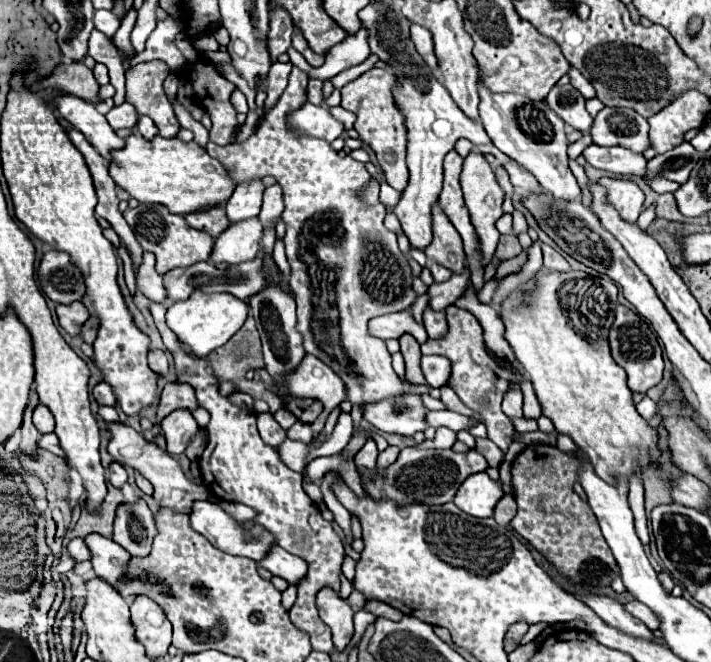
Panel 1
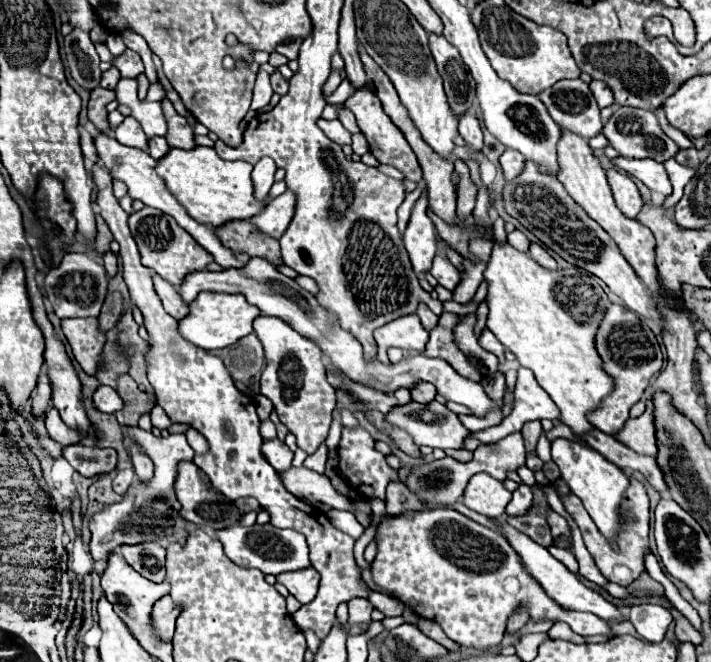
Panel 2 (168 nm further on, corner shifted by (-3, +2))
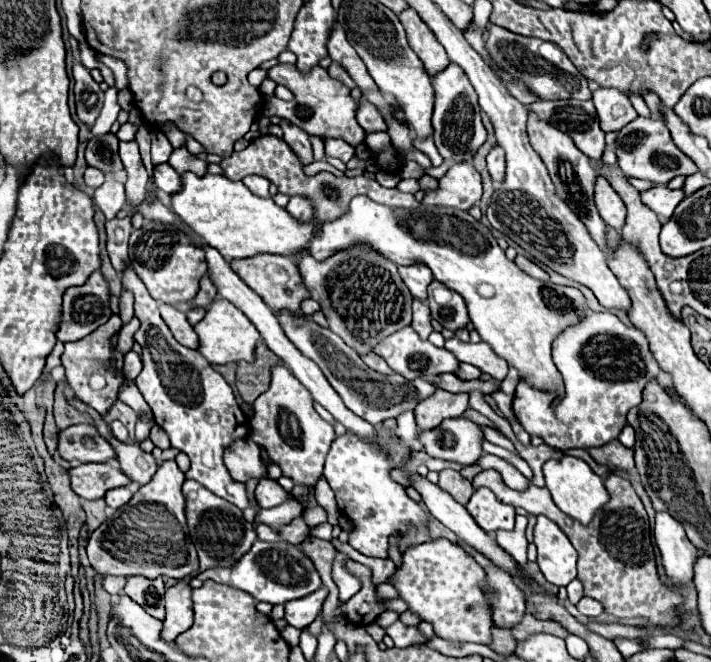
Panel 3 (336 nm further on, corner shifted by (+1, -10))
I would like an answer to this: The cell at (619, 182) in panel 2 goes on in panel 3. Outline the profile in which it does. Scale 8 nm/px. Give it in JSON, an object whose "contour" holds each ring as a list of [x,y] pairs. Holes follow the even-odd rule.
{"contour":[[[598,176],[596,178],[596,186],[594,186],[594,202],[596,202],[596,208],[600,212],[600,218],[620,230],[626,222],[626,206],[622,202],[622,198],[614,192],[614,188],[608,184],[606,178]]]}

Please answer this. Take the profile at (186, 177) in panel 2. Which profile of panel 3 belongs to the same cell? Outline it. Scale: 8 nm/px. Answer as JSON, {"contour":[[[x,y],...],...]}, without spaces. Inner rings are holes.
{"contour":[[[192,172],[182,174],[182,190],[172,196],[174,212],[186,222],[194,234],[198,234],[204,244],[216,248],[228,262],[240,258],[252,258],[258,254],[280,254],[298,258],[302,250],[308,250],[316,260],[326,260],[334,252],[342,252],[354,246],[368,246],[374,252],[380,252],[386,260],[392,260],[396,266],[412,266],[412,264],[426,264],[434,278],[442,282],[446,288],[458,292],[468,308],[470,322],[480,334],[480,338],[492,346],[492,350],[504,358],[510,366],[514,366],[522,378],[526,378],[536,388],[544,388],[550,392],[562,392],[562,376],[554,366],[550,348],[552,340],[570,324],[576,324],[584,316],[584,296],[576,288],[556,286],[552,282],[534,280],[532,276],[524,274],[512,260],[506,258],[504,250],[498,246],[496,238],[490,230],[474,220],[468,212],[460,212],[458,208],[440,208],[432,206],[418,206],[414,210],[406,208],[390,208],[370,200],[368,196],[352,198],[348,212],[332,222],[298,222],[292,218],[284,208],[274,204],[272,198],[258,198],[254,196],[242,182],[232,182],[226,176],[212,176],[206,174],[198,178]]]}

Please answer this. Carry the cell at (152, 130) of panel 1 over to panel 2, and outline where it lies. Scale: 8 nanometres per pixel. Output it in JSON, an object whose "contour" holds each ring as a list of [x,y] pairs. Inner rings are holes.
{"contour":[[[154,136],[154,138],[150,138],[150,142],[148,142],[148,152],[150,152],[150,156],[154,158],[154,160],[158,160],[158,158],[162,158],[166,152],[168,152],[168,142],[166,142],[166,138],[162,138],[162,136]]]}

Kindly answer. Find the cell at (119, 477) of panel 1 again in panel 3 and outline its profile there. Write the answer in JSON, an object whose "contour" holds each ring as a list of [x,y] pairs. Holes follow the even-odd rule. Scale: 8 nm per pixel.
{"contour":[[[122,486],[122,488],[114,488],[114,490],[108,490],[104,500],[106,504],[112,508],[112,510],[118,510],[120,506],[128,504],[128,500],[132,498],[132,488],[130,486]]]}

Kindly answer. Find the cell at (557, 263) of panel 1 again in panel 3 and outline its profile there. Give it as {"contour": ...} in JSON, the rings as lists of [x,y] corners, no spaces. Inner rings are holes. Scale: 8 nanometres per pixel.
{"contour":[[[516,256],[514,262],[528,274],[528,276],[532,276],[532,278],[536,278],[536,280],[548,280],[548,274],[538,266],[538,264],[534,264],[532,260],[528,260],[526,256]]]}

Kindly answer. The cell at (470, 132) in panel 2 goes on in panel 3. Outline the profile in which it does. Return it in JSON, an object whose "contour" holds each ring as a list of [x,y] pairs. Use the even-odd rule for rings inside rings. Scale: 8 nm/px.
{"contour":[[[472,162],[452,164],[450,170],[438,180],[436,190],[428,190],[422,204],[425,206],[452,206],[460,210],[470,210],[482,196],[480,174],[474,170]]]}

